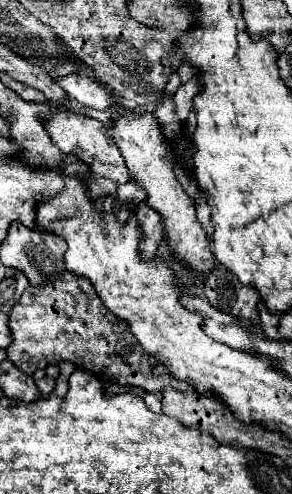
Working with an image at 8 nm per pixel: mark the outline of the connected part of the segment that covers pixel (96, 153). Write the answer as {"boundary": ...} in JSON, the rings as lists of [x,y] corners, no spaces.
{"boundary":[[[56,111],[56,113],[50,113],[50,117],[46,117],[46,127],[48,127],[48,133],[52,135],[52,141],[56,145],[60,145],[62,153],[80,153],[82,161],[90,161],[90,165],[94,165],[94,173],[98,173],[106,179],[112,179],[118,185],[132,181],[126,161],[122,161],[122,153],[114,145],[114,141],[110,141],[108,129],[102,121],[86,117],[86,115],[78,115],[78,113]]]}

